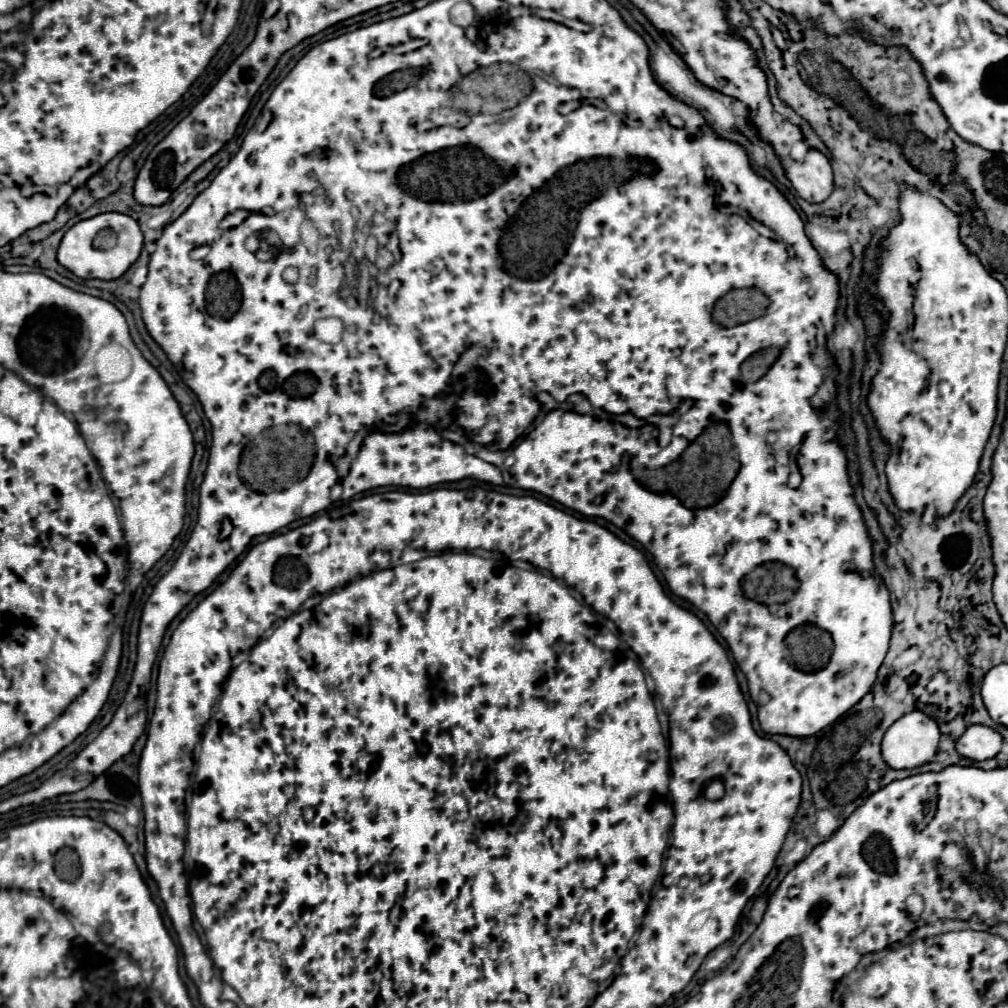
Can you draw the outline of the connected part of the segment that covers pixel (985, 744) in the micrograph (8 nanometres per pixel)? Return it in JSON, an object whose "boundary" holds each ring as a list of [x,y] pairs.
{"boundary":[[[971,725],[963,731],[963,735],[957,739],[955,749],[961,757],[973,759],[973,761],[985,761],[999,753],[1003,743],[1003,737],[985,725]]]}

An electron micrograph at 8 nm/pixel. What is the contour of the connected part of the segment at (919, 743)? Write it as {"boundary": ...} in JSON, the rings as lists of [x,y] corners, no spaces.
{"boundary":[[[911,711],[897,719],[881,743],[883,761],[893,769],[913,769],[935,759],[939,727],[923,711]]]}

